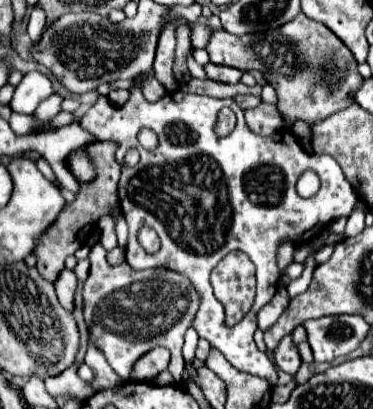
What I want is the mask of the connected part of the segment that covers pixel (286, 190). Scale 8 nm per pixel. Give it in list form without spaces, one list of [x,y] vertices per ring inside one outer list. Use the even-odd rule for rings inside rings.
[[[151,69],[137,77],[136,85],[129,90],[125,107],[113,107],[107,97],[99,97],[99,101],[79,121],[81,127],[91,131],[99,141],[111,139],[119,143],[119,199],[121,213],[129,225],[129,243],[125,247],[127,263],[133,269],[165,265],[189,275],[201,295],[201,307],[193,321],[199,337],[207,339],[211,347],[221,351],[239,371],[263,377],[271,387],[277,387],[275,363],[261,353],[253,341],[257,313],[277,293],[279,271],[273,259],[275,247],[281,239],[305,243],[311,235],[319,235],[333,219],[347,217],[357,203],[357,193],[333,157],[305,153],[293,131],[277,131],[273,137],[253,133],[235,99],[213,99],[177,91],[167,93],[157,103],[149,103],[141,95],[139,83],[142,77],[154,77],[154,71]],[[221,107],[229,107],[237,113],[237,129],[227,137],[215,135]],[[141,127],[151,127],[159,135],[159,147],[155,151],[145,151],[139,145],[137,133]],[[131,147],[141,153],[137,167],[127,167],[123,163],[125,153]],[[305,169],[315,169],[321,177],[321,189],[309,199],[299,197],[295,191],[295,183]],[[141,227],[157,231],[161,239],[161,249],[157,253],[145,253],[139,245],[137,233]],[[231,251],[243,251],[255,263],[257,297],[253,311],[249,311],[241,323],[225,327],[223,305],[215,301],[209,273]]]

